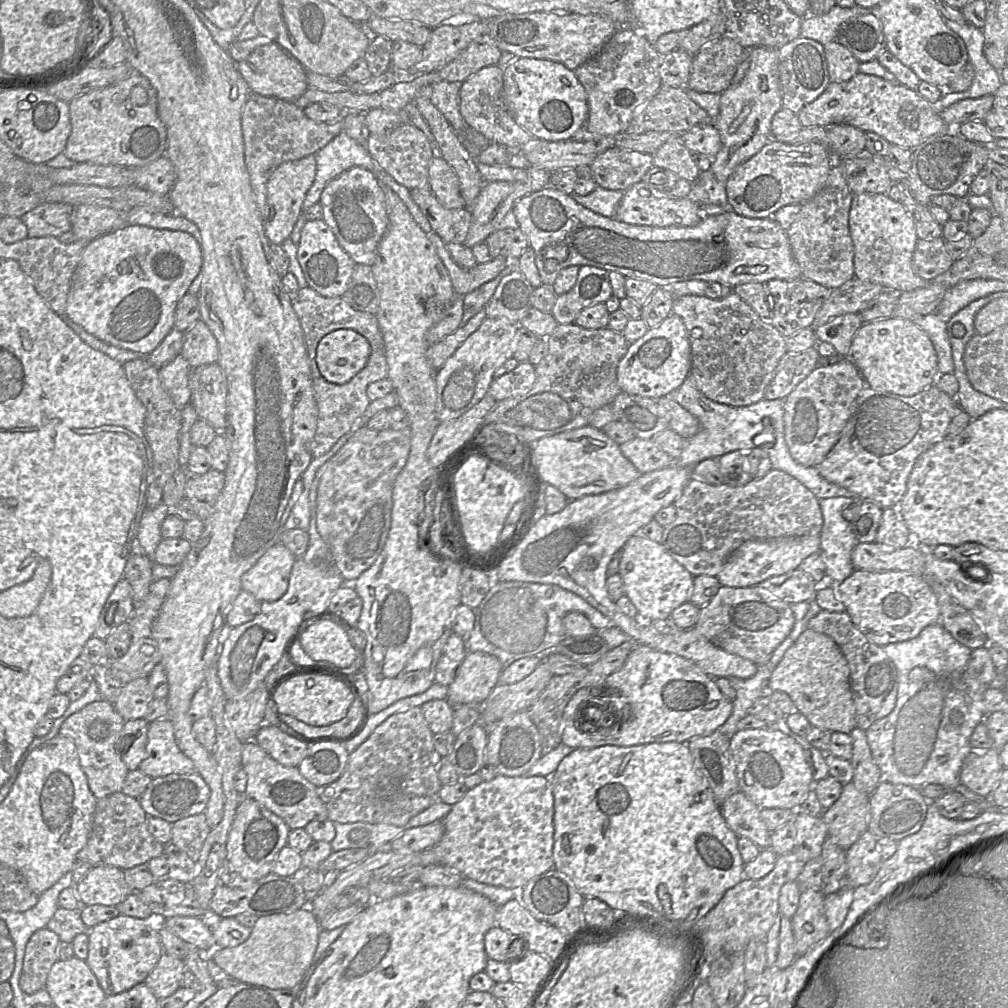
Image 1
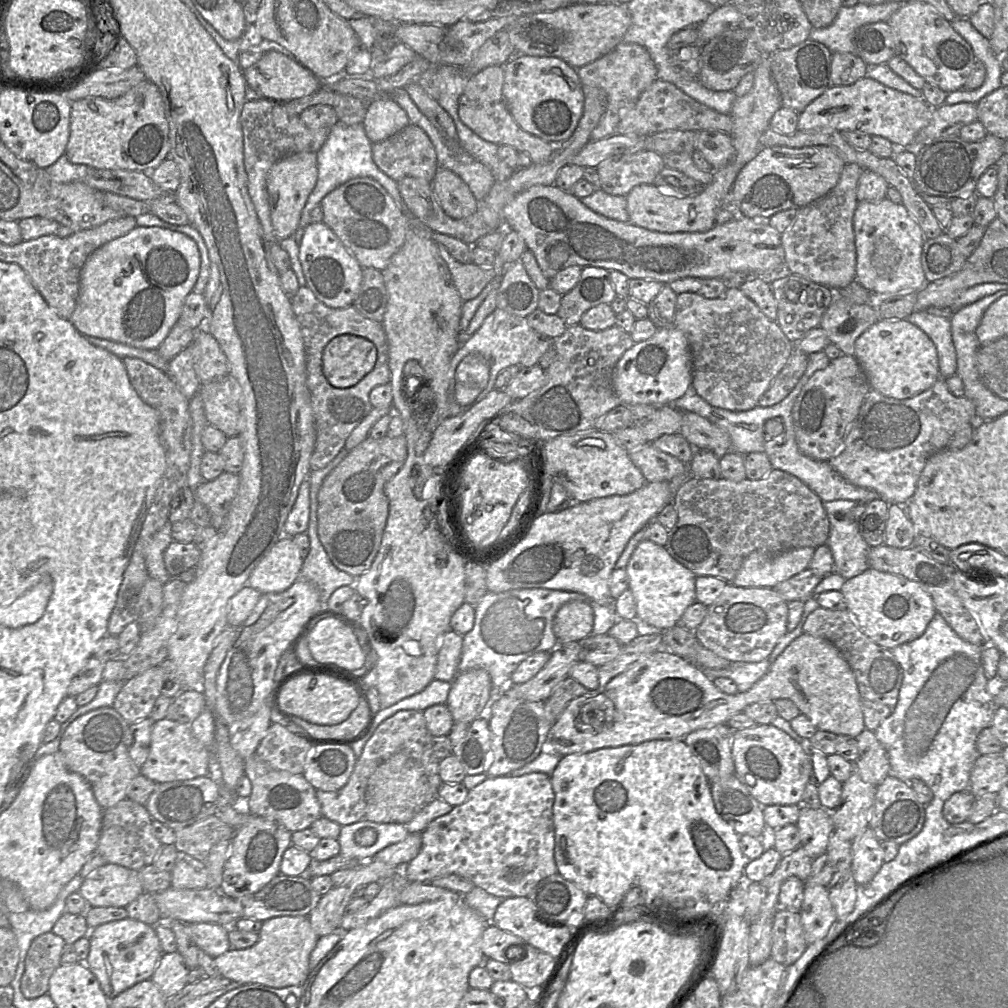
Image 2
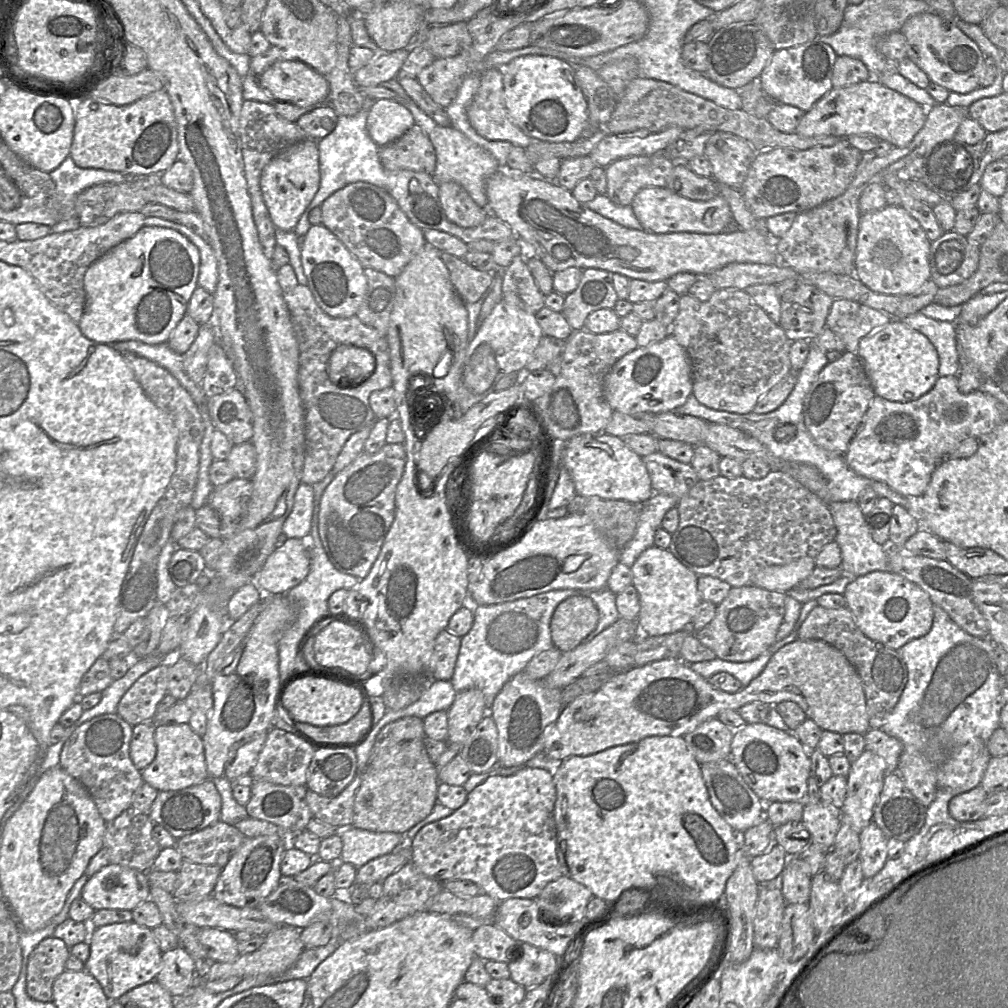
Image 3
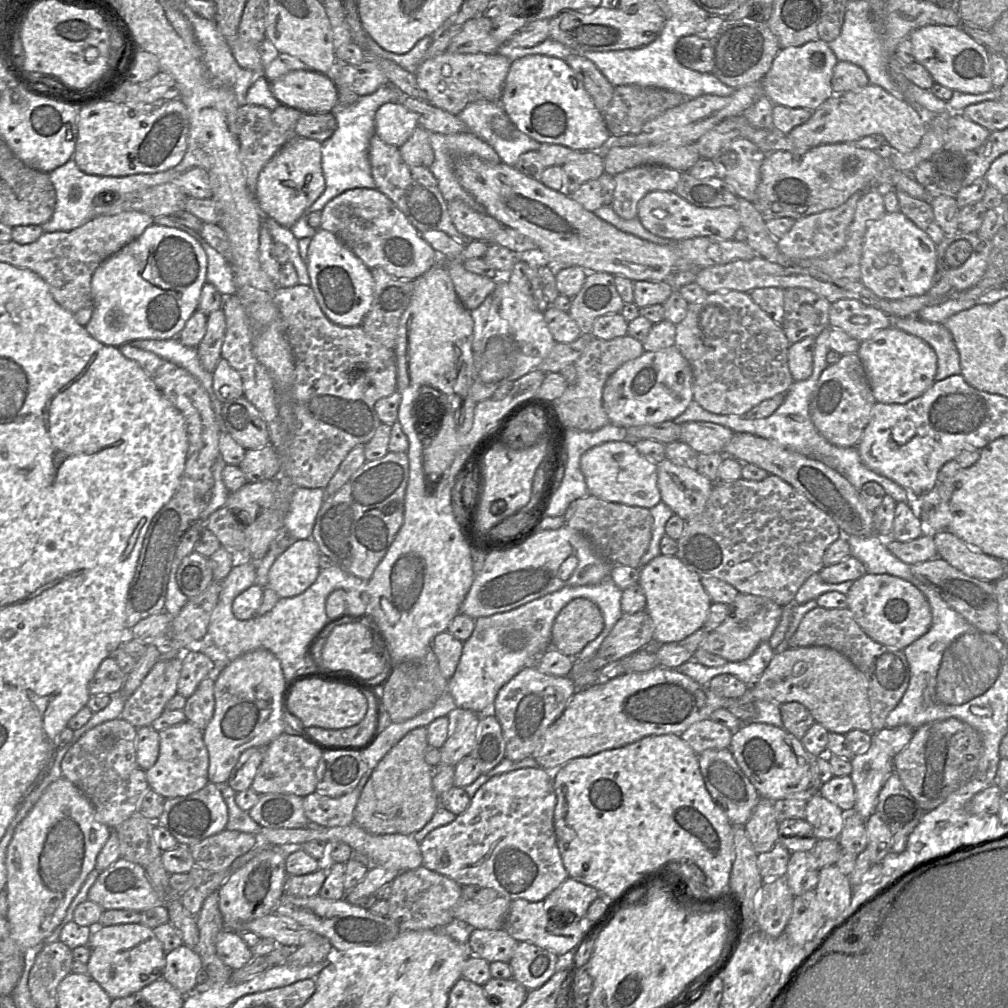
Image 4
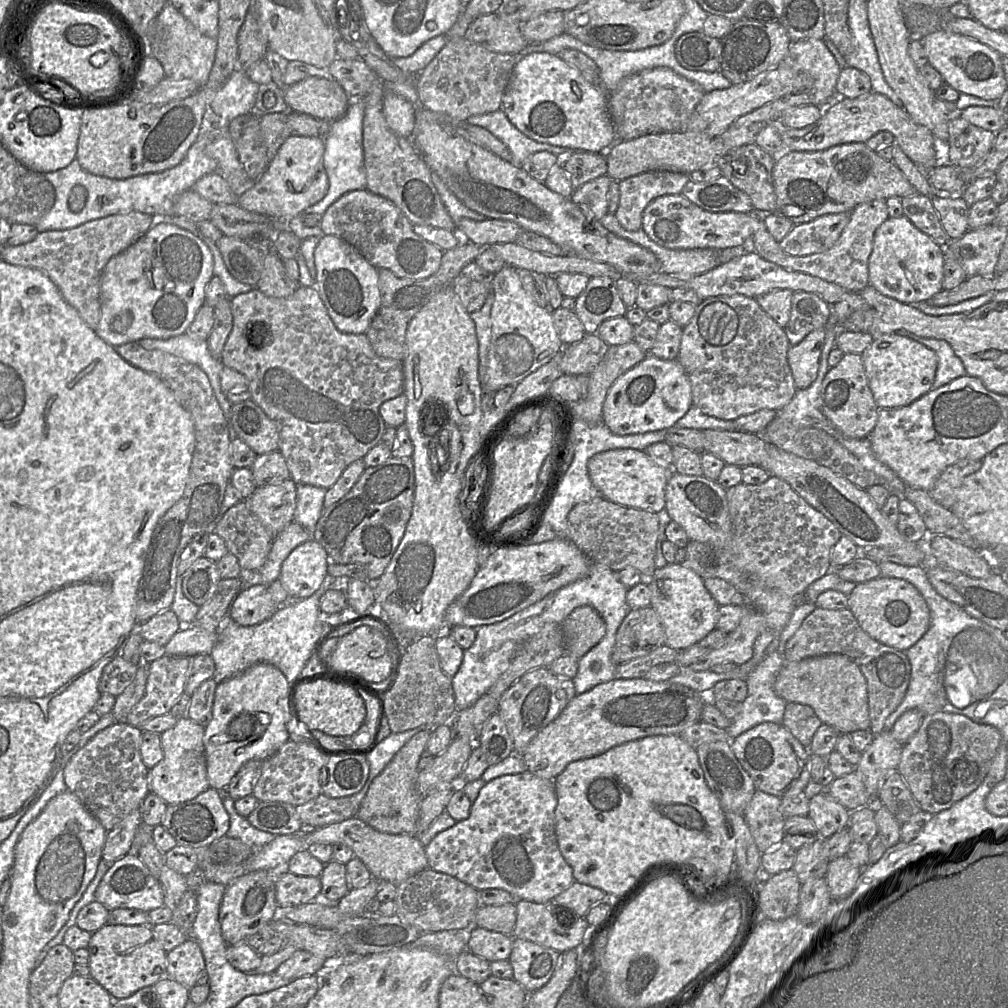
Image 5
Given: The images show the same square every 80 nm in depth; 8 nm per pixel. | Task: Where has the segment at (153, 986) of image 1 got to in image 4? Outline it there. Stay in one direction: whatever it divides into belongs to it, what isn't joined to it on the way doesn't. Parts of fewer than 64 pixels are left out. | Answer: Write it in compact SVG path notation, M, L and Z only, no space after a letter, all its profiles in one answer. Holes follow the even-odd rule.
M182 944L165 955L163 979L183 996L194 991L197 973L203 968L198 952Z

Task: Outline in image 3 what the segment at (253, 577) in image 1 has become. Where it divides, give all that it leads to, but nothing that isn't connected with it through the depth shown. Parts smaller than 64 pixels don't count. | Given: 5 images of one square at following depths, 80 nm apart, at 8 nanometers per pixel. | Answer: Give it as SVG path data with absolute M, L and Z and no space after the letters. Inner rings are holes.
M288 538L276 547L254 578L264 595L282 595L308 575L310 558L302 540Z

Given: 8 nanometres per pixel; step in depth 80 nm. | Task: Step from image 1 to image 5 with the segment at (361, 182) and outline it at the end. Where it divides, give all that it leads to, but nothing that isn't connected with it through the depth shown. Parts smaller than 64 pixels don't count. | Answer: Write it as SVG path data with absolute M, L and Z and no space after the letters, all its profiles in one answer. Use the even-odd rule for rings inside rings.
M367 189L350 191L331 204L320 218L320 229L352 245L372 266L390 270L399 278L421 280L433 275L440 267L444 251L413 231L413 225L389 200Z

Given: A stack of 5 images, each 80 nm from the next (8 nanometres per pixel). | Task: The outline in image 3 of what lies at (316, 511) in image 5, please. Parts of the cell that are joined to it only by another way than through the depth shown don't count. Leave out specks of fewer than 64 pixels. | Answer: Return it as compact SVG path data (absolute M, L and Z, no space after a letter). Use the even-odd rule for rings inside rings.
M301 483L295 493L292 511L282 527L282 532L287 538L301 539L306 535L310 535L313 509L313 486Z

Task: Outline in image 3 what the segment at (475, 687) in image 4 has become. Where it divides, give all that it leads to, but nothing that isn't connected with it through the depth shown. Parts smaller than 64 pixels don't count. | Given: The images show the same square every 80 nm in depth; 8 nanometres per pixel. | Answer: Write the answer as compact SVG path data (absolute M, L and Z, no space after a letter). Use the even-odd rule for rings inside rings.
M607 587L600 590L551 590L532 597L493 605L473 606L474 622L470 631L461 638L461 647L451 678L455 691L480 690L485 698L487 713L506 682L523 672L528 662L540 652L554 647L550 622L557 606L572 596L590 598L599 611L596 628L583 642L589 642L619 618L616 595Z

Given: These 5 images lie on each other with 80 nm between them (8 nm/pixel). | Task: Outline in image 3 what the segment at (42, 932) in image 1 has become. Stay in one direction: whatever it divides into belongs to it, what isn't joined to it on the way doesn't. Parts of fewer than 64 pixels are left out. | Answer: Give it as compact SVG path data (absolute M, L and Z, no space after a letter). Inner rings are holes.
M54 936L43 939L30 953L27 964L26 991L37 1001L53 1001L53 983L66 970L70 949Z

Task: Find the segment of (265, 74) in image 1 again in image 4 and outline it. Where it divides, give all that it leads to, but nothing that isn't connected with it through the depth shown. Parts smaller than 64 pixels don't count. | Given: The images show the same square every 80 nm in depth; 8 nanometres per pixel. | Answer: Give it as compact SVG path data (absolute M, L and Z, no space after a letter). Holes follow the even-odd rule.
M291 71L270 81L270 88L281 105L304 113L332 112L339 105L334 81L316 71Z

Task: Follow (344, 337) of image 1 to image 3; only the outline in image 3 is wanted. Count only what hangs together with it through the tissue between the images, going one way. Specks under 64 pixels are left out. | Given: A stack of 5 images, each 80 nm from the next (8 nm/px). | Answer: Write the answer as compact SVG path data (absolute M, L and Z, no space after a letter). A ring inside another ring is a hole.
M342 344L331 353L327 372L332 383L347 388L365 381L375 366L375 356L369 350Z

